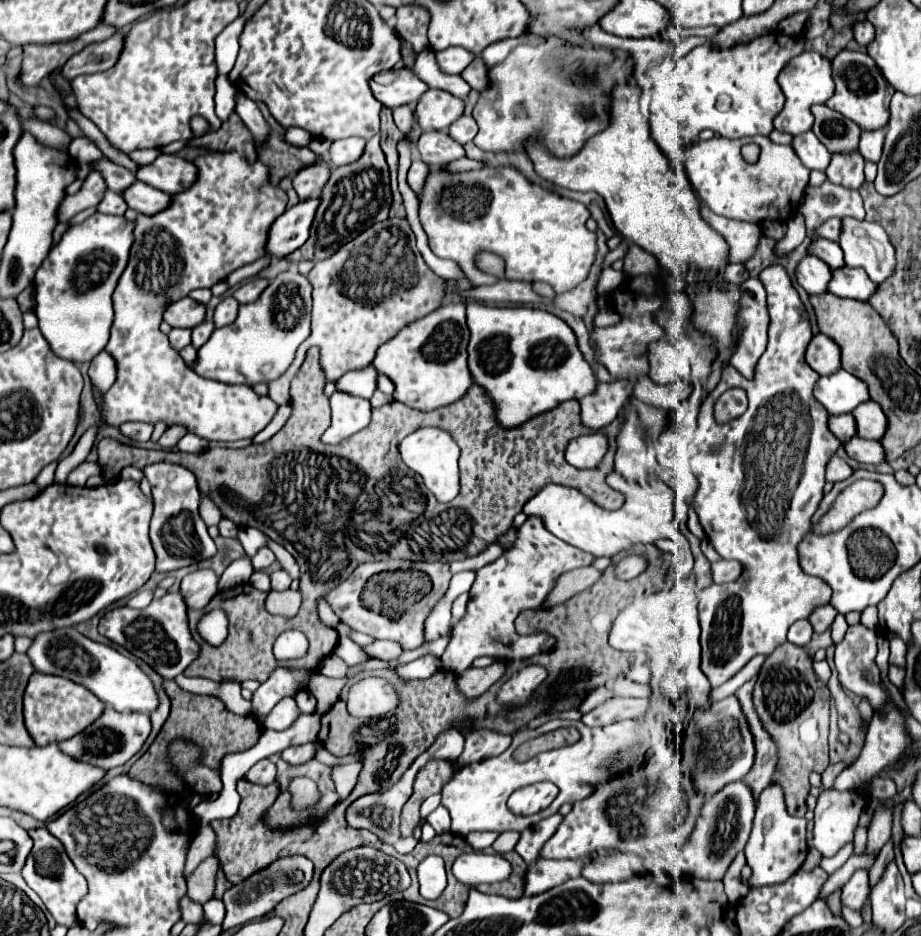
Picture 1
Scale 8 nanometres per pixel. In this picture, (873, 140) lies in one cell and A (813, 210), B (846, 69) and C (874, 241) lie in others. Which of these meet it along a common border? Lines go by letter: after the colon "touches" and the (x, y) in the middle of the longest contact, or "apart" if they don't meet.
A: apart
B: touches (873, 129)
C: apart

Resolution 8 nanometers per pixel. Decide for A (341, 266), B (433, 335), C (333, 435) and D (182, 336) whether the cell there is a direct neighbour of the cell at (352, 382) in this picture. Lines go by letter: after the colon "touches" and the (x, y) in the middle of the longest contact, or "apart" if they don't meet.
A: touches (352, 371)
B: touches (374, 368)
C: touches (352, 395)
D: apart

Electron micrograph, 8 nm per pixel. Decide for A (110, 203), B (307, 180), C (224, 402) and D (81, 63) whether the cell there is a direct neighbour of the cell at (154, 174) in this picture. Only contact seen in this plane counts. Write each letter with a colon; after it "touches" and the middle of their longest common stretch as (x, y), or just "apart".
A: apart
B: apart
C: touches (191, 184)
D: apart

